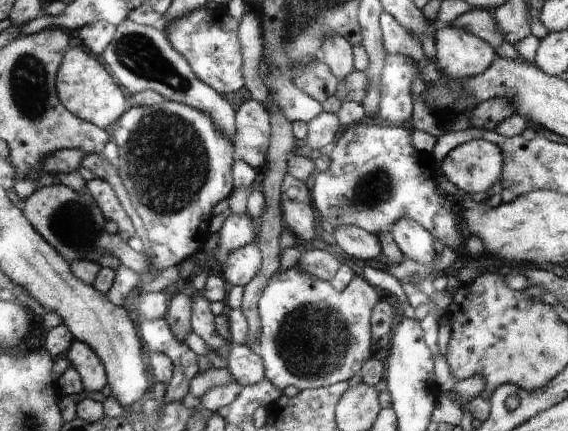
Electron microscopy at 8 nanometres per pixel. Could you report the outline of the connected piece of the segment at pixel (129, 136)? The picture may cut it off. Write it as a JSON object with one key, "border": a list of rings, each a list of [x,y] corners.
{"border":[[[164,100],[161,104],[156,106],[132,106],[126,114],[122,115],[122,119],[115,123],[115,127],[109,130],[111,140],[115,142],[118,147],[118,174],[129,193],[129,203],[135,207],[135,211],[139,213],[147,229],[147,235],[153,243],[153,255],[150,256],[151,271],[156,273],[161,272],[166,267],[171,265],[178,265],[182,262],[189,260],[189,257],[193,257],[195,253],[199,253],[203,249],[203,245],[207,245],[207,241],[210,241],[211,235],[209,235],[209,221],[211,221],[211,213],[213,213],[213,207],[215,203],[223,201],[225,197],[229,197],[231,193],[231,137],[227,135],[225,131],[213,119],[211,115],[207,115],[205,111],[197,111],[195,107],[189,107],[187,104],[181,102]]]}

